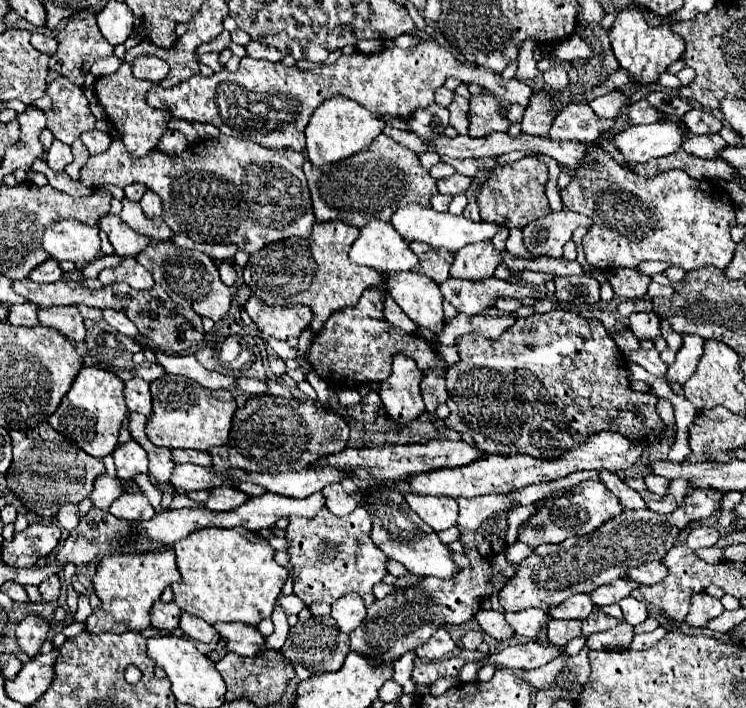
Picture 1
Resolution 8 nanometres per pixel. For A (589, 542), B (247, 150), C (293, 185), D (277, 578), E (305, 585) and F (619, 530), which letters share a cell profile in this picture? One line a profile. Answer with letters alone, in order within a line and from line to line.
A F
B C
D
E

